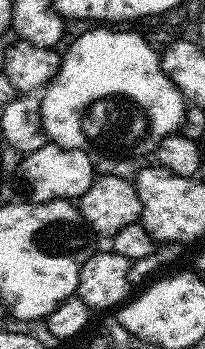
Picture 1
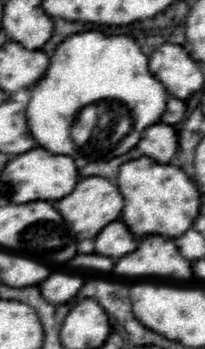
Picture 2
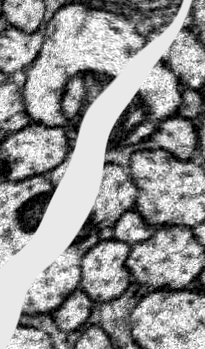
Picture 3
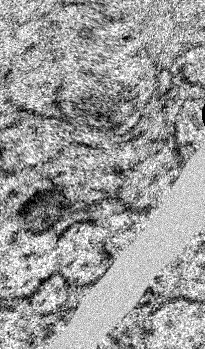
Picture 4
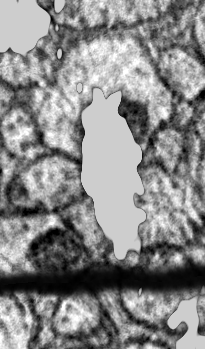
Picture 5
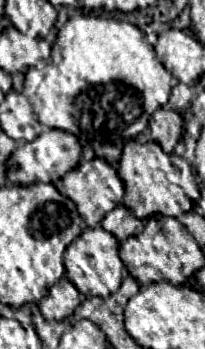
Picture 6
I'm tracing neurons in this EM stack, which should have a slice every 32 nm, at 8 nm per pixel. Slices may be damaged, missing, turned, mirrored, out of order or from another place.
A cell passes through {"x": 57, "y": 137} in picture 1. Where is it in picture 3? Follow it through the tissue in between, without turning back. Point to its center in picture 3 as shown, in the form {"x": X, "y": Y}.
{"x": 72, "y": 39}

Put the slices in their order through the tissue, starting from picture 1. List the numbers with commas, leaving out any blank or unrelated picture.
1, 2, 3, 4, 5, 6

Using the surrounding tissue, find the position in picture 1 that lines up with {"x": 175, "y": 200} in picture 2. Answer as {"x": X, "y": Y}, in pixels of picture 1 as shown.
{"x": 197, "y": 210}

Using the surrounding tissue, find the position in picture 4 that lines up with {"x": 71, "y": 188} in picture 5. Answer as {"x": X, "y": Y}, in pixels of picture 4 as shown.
{"x": 44, "y": 143}

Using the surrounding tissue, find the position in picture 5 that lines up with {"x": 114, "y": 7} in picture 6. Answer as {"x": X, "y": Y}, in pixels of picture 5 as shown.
{"x": 116, "y": 21}

